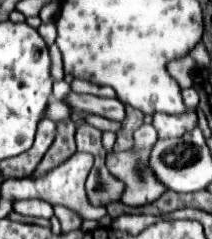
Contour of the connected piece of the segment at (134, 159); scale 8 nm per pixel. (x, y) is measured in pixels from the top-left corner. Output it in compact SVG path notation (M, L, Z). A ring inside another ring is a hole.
M143 124L135 134L133 134L133 148L131 150L123 150L123 152L109 152L107 154L107 170L123 182L123 194L121 194L121 202L127 204L127 206L145 206L145 204L151 204L155 202L157 198L161 198L163 192L167 192L167 188L157 180L155 172L151 170L149 166L149 156L151 156L151 150L157 142L157 134L155 134L155 128L151 124Z

